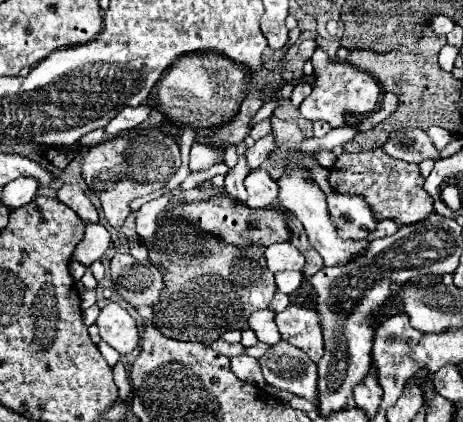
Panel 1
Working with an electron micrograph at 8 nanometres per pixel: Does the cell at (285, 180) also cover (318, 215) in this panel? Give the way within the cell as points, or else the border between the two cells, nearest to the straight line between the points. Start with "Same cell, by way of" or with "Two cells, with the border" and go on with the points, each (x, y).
Same cell, by way of (305, 196)

